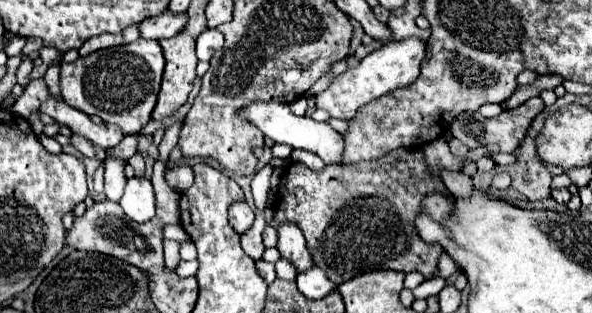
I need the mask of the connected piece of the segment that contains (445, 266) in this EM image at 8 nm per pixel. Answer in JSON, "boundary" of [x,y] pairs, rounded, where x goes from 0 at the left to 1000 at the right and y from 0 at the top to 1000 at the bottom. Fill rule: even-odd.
{"boundary":[[[747,808],[743,815],[743,834],[740,834],[740,853],[736,853],[736,885],[753,891],[753,885],[760,885],[770,866],[774,866],[774,853],[767,853],[767,840],[753,821],[753,808]]]}

